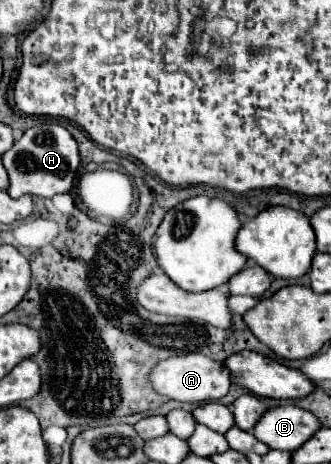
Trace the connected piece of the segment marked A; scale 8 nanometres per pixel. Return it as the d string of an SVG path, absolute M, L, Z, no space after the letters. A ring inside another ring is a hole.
M186 354L162 360L152 372L150 372L152 386L158 394L164 394L168 398L180 400L180 402L204 402L204 400L220 400L228 394L230 388L230 370L204 356L204 354Z

